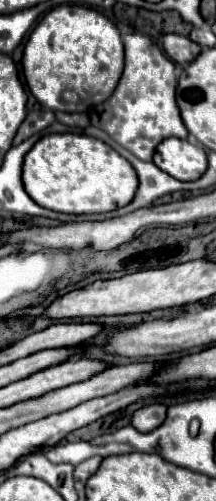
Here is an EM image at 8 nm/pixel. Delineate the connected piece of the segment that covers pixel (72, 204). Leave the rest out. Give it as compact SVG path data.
M55 133L41 137L25 157L23 183L29 197L59 213L107 213L125 207L137 193L133 165L101 139L81 133Z

